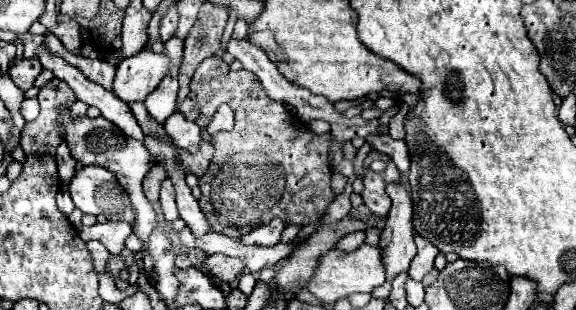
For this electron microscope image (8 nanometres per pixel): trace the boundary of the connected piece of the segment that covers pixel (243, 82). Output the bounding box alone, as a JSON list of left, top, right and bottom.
[190,58,334,238]

